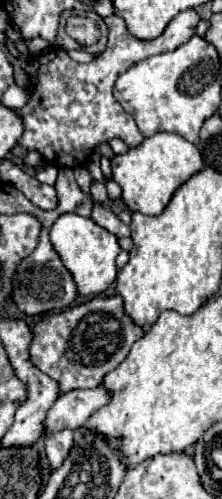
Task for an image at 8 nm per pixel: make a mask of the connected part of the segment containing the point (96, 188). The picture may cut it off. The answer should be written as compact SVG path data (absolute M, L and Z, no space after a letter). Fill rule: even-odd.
M92 181L90 183L90 195L94 201L98 203L108 203L108 195L106 195L106 187L100 181Z

